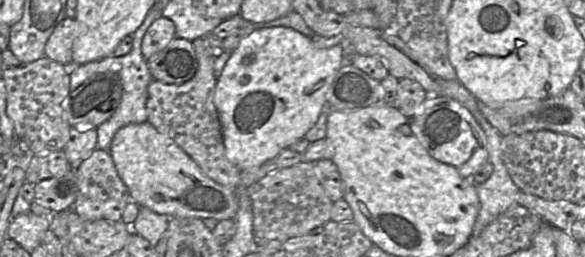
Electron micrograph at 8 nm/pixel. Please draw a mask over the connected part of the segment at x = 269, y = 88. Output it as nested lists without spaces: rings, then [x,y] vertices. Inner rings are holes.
[[[290,27],[259,28],[243,37],[217,78],[214,94],[227,159],[240,171],[257,167],[304,138],[321,113],[341,60],[341,45],[318,48]]]

